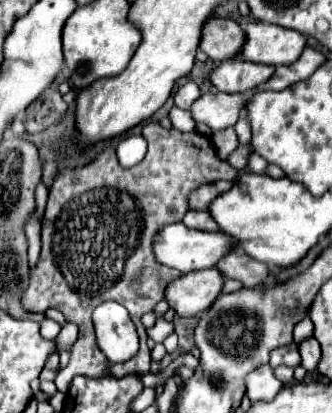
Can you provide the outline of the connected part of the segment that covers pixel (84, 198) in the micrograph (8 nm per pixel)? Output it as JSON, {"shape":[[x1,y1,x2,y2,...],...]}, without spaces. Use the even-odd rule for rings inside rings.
{"shape":[[149,122,143,126,143,138,147,140,149,150,137,166,133,166,129,170,121,168,117,164,117,158,113,156,113,148,105,146,95,156,95,160,91,160,89,164,59,170,59,174,55,176,55,182,49,190,49,200,47,200,45,216,43,216,43,232,41,232,43,248,41,248,41,256,39,256,37,264,29,272,29,286,21,298,21,304,29,312,45,312,47,308,57,308,59,312,63,312,67,322,73,322,79,326,79,340,75,342,75,346,71,350,71,360,55,378,55,386,59,392,67,392,69,382,77,374,83,374,89,378,101,378,107,362,103,362,103,354,97,348,95,338,93,338,91,312,95,306,99,306,105,300,115,300,131,312,131,318,133,318,139,338,141,338,139,354,127,362,113,364,111,374,115,378,123,378,125,374,149,374,151,356,149,356,149,348,145,344,147,330,139,322,139,318,145,312,151,312,153,306,159,300,163,300,165,286,171,280,175,280,177,276,181,276,181,272,155,262,153,252,151,252,153,234,165,224,181,222,183,214,187,212,187,196,191,190,195,190,197,186,201,186,205,182,235,180,239,176,239,172,235,172,235,168,229,166,227,160,219,158,215,144,199,132,179,132,173,128,163,128,157,122],[111,188,121,194,129,194,133,202,107,202,109,192,101,192,101,190,111,190]]}

